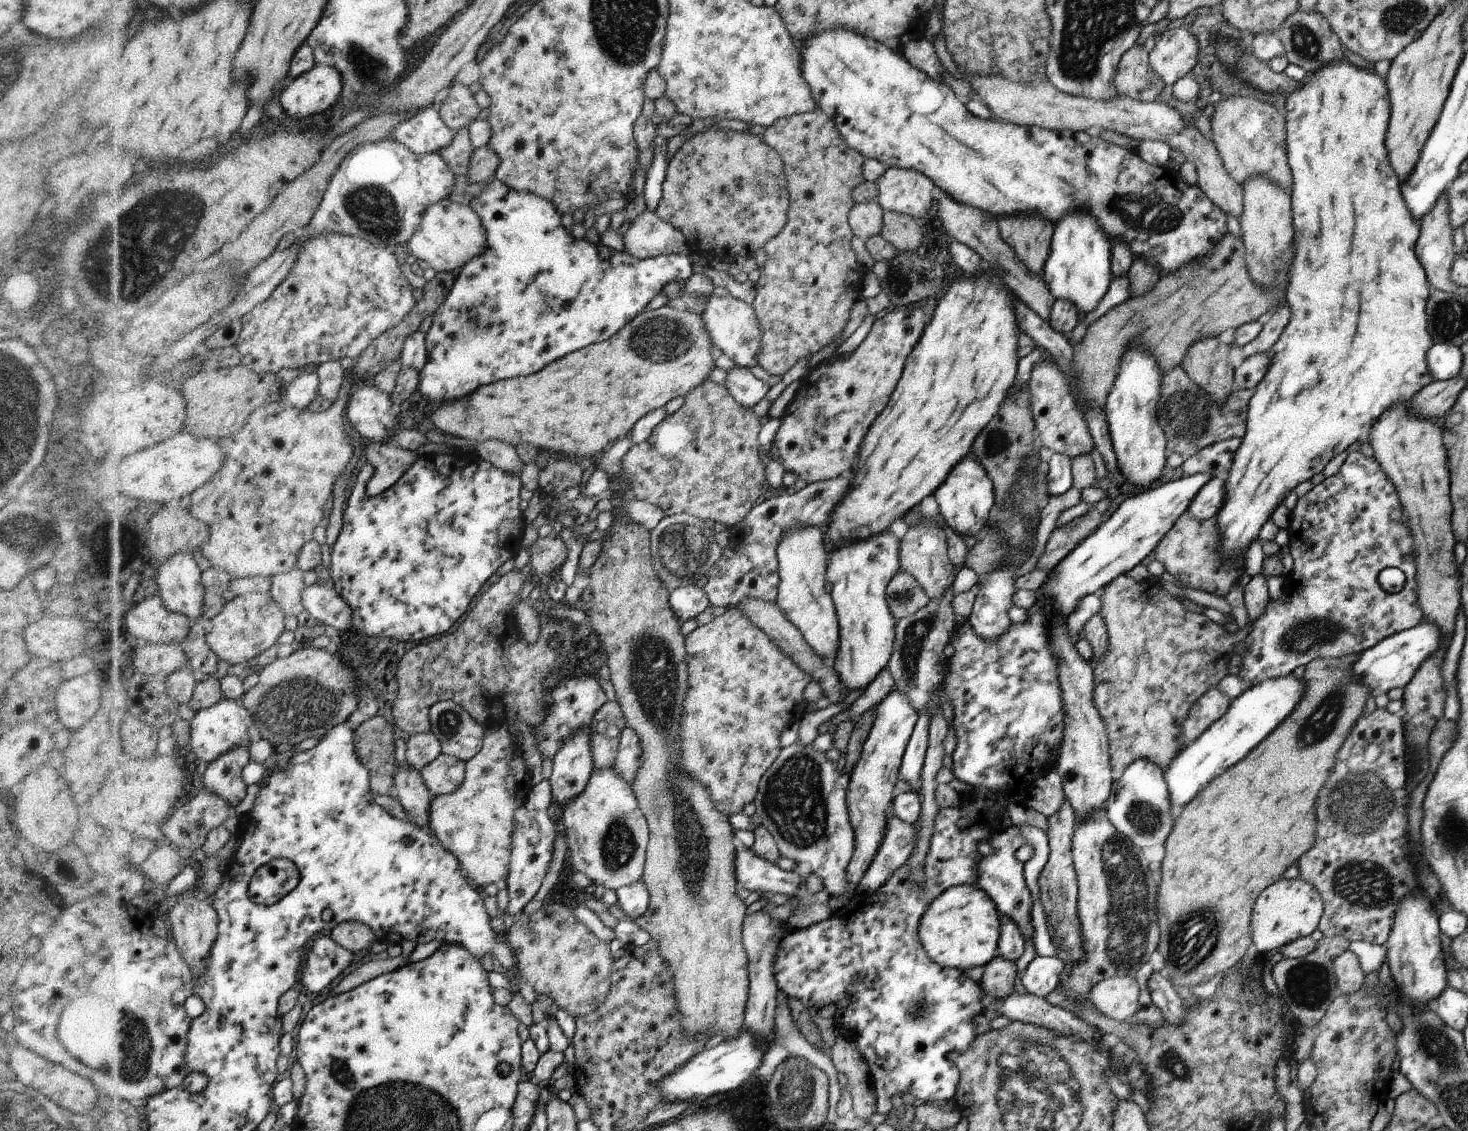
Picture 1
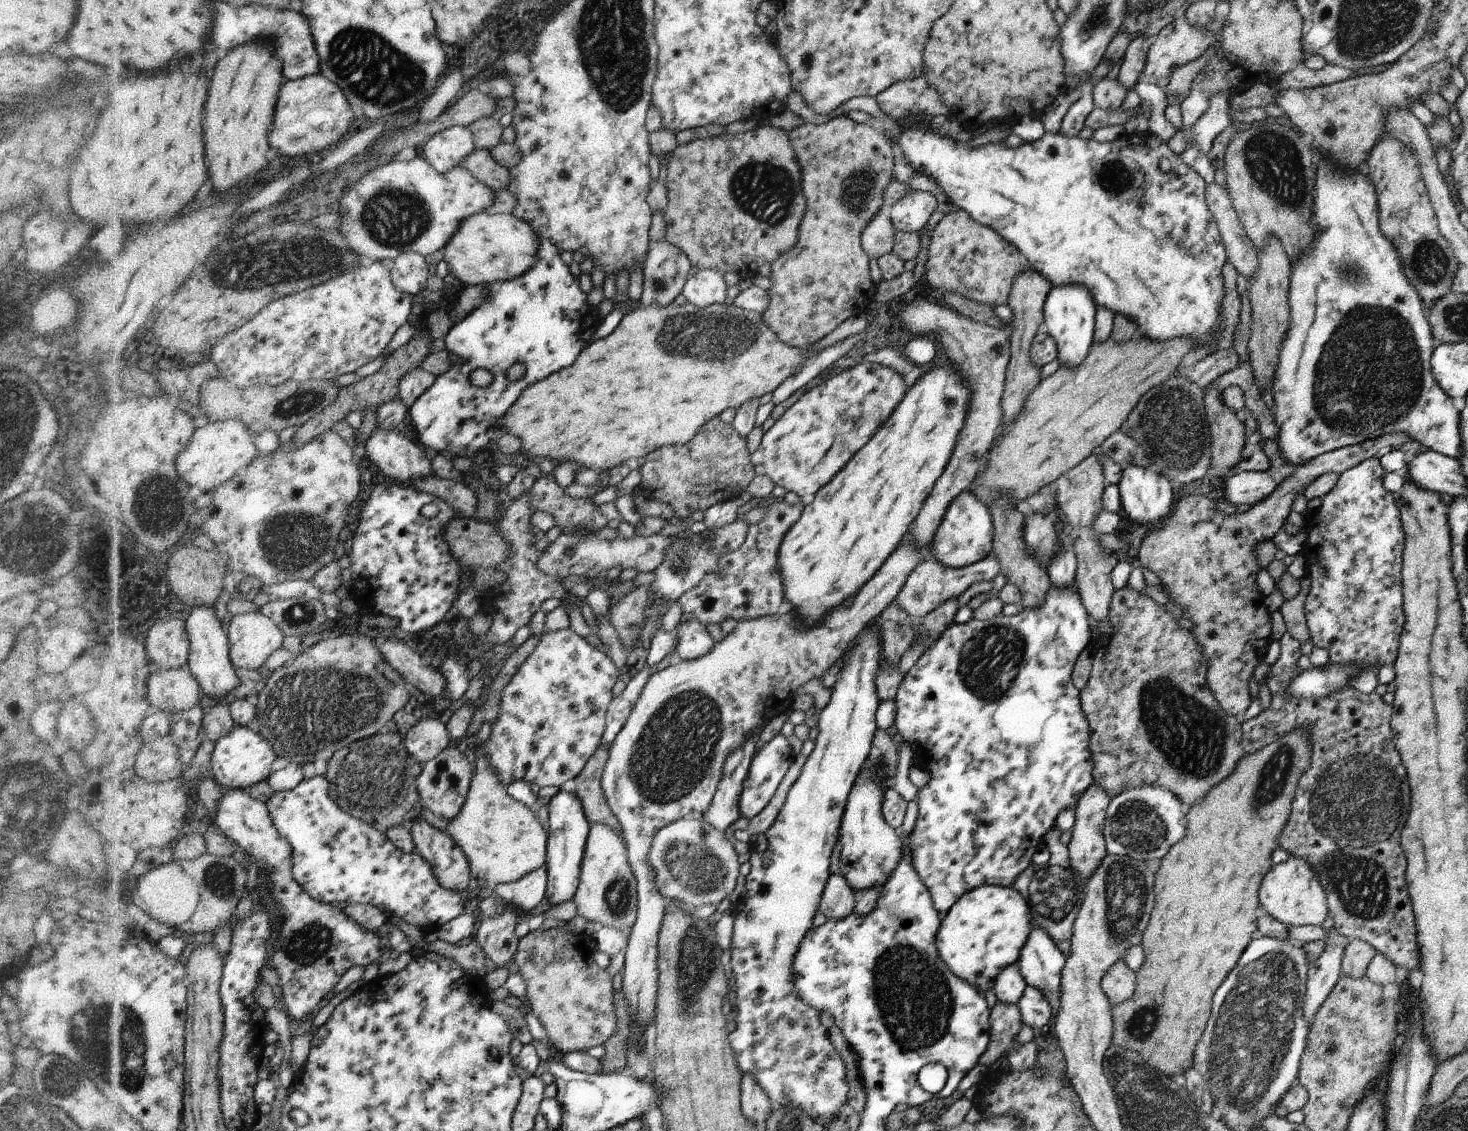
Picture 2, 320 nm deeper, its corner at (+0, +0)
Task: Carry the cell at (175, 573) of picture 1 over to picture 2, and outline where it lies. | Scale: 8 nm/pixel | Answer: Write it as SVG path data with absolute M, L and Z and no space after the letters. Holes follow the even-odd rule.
M199 605L193 608L187 619L187 627L192 639L192 654L189 668L200 681L203 692L213 698L223 699L232 694L240 684L240 676L236 672L237 666L231 657L231 640L228 633L227 622L220 621L220 616L214 607Z

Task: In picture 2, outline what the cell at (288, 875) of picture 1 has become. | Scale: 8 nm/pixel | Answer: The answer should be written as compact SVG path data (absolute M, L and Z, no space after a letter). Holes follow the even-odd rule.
M246 789L226 790L222 799L215 828L222 830L237 844L239 849L252 858L257 859L260 872L274 873L271 876L272 898L278 902L283 910L283 922L279 937L275 940L275 951L270 961L271 967L280 975L280 985L287 1004L287 1010L293 1022L299 1024L308 1019L310 1014L316 1014L324 1005L325 998L338 986L344 974L352 966L368 966L378 962L380 958L380 936L376 931L367 931L358 924L354 917L346 911L345 906L327 903L315 899L295 877L295 850L294 845L288 840L274 822L270 807L267 802L262 802L251 795Z

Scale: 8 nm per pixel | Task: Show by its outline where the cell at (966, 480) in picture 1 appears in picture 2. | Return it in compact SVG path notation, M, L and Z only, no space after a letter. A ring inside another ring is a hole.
M969 490L960 493L948 507L931 540L930 557L948 568L969 567L993 550L993 517L986 504Z

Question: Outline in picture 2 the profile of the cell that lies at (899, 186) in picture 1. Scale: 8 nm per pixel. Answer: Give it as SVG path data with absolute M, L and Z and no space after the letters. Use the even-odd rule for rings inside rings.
M909 190L892 205L892 221L896 231L918 233L936 210L936 198L928 191Z

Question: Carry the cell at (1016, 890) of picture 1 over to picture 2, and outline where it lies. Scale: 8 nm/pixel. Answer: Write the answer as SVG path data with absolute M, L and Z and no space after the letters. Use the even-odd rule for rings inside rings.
M1034 927L1016 963L1025 983L1040 990L1051 1004L1054 1016L1061 1007L1061 972L1066 959L1050 935Z

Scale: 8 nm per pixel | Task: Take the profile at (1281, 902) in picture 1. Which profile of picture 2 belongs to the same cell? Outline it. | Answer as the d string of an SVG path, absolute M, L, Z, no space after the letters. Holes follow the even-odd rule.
M1294 855L1274 865L1270 876L1266 876L1266 884L1262 884L1262 904L1272 918L1287 926L1321 925L1329 915L1327 892L1315 870L1306 859Z

